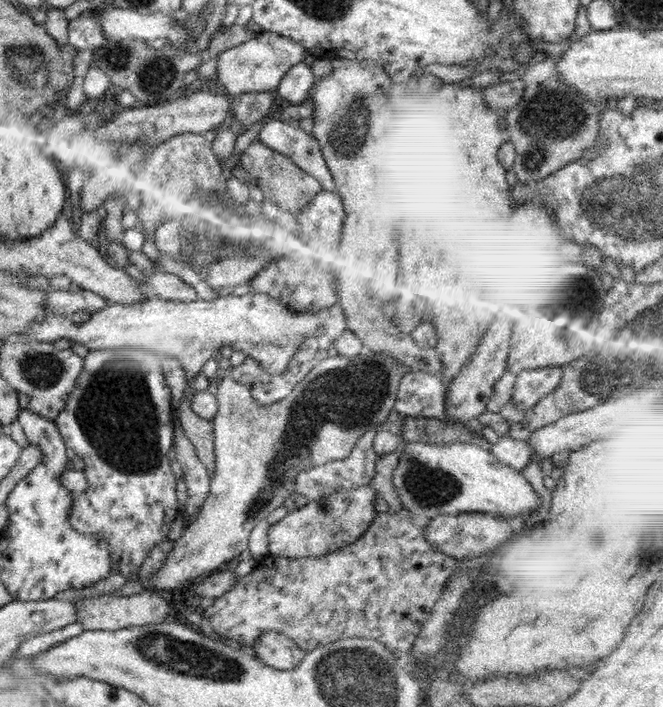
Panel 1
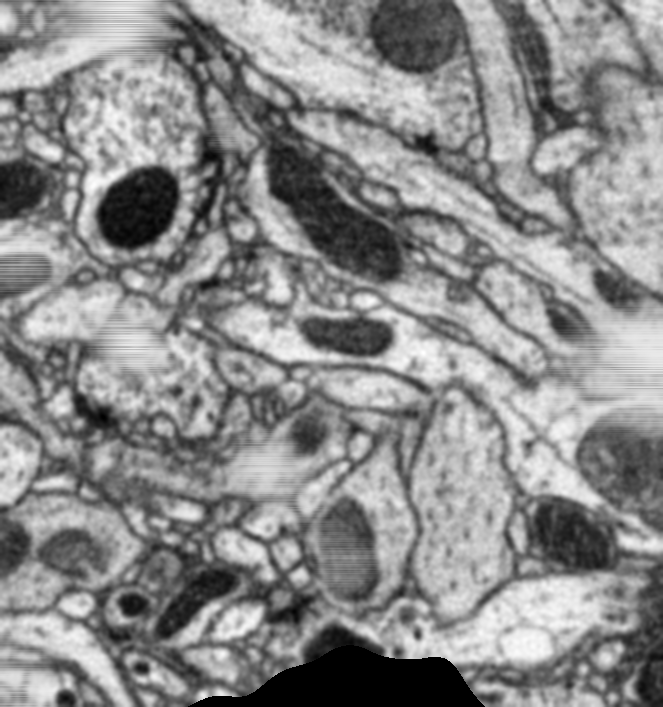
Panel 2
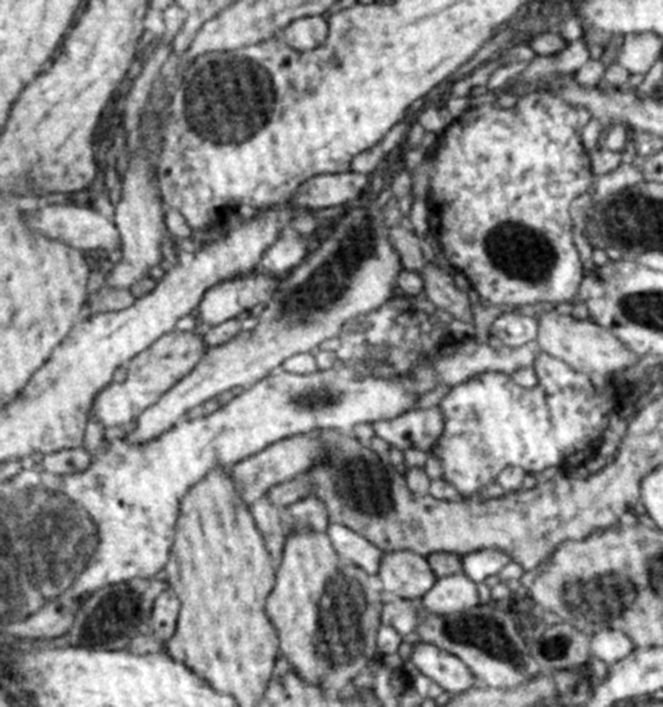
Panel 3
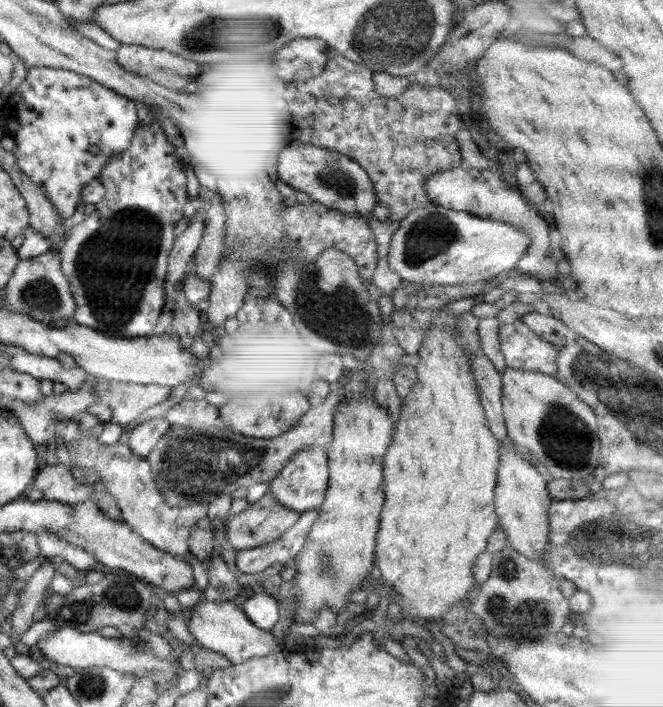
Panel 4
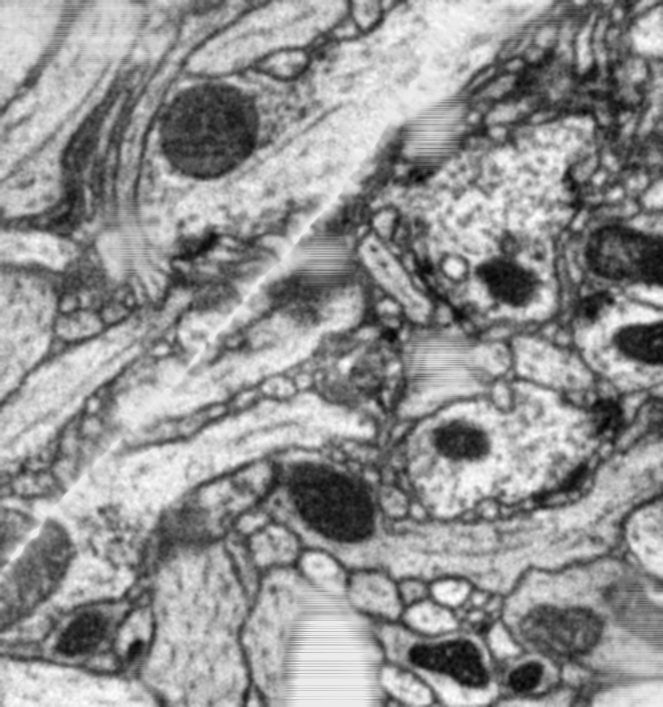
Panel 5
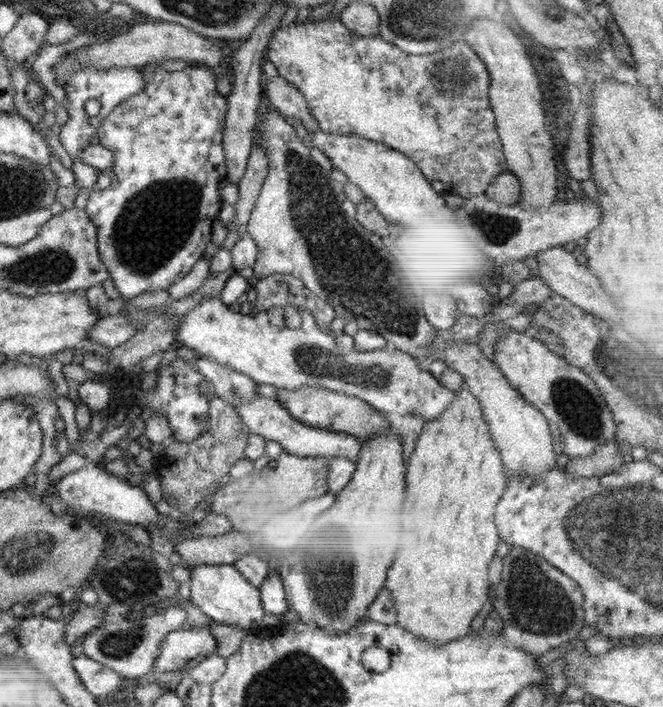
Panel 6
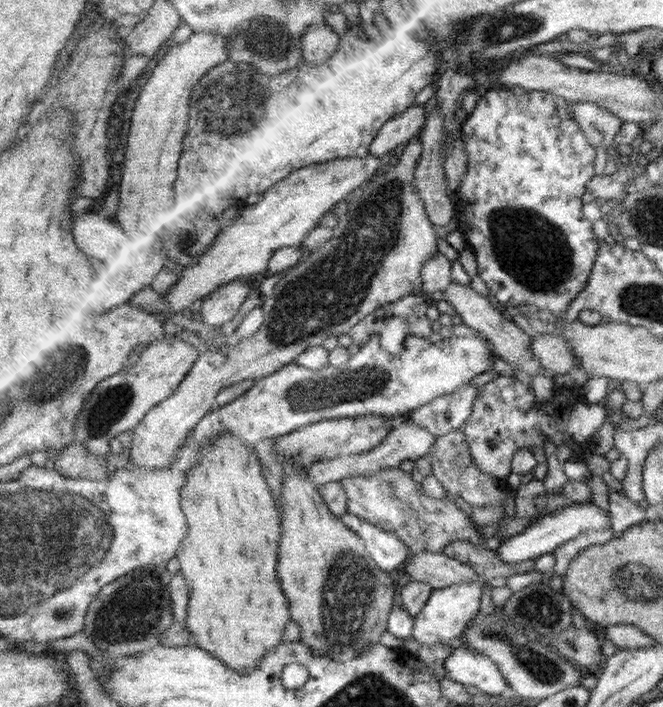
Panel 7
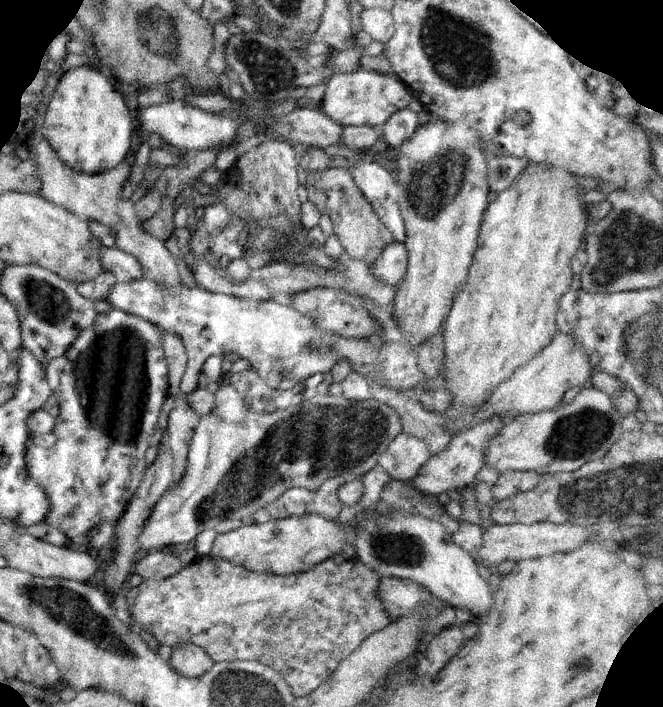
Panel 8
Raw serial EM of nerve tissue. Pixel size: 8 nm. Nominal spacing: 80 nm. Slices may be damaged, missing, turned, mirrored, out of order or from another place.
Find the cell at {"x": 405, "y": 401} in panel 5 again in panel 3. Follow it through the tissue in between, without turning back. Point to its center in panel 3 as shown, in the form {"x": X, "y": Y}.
{"x": 482, "y": 358}

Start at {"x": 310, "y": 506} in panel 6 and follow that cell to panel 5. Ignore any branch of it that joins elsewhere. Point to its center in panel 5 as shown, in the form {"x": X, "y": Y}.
{"x": 330, "y": 576}

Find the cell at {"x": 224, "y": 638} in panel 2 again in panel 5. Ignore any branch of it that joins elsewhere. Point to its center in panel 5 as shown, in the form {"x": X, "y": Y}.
{"x": 404, "y": 686}

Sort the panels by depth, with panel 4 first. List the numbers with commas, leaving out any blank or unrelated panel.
4, 1, 8, 6, 7, 2, 3, 5

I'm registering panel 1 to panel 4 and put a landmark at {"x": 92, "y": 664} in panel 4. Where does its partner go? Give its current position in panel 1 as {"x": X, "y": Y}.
{"x": 132, "y": 10}

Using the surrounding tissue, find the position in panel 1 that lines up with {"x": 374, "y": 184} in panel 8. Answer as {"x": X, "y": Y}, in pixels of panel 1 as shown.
{"x": 291, "y": 143}

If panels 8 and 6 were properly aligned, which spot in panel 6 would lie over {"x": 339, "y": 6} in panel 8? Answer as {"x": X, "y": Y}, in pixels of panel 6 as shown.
{"x": 160, "y": 667}

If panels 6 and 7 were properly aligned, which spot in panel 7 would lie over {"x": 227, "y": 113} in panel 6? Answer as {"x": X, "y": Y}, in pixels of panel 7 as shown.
{"x": 469, "y": 137}

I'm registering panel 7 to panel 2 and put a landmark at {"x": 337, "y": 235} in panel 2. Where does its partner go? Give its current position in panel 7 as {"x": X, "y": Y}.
{"x": 332, "y": 291}

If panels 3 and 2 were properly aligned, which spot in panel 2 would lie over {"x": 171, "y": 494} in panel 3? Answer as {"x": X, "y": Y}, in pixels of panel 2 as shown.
{"x": 507, "y": 420}

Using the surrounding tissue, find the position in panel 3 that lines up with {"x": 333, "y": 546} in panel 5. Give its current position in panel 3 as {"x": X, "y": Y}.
{"x": 355, "y": 523}

